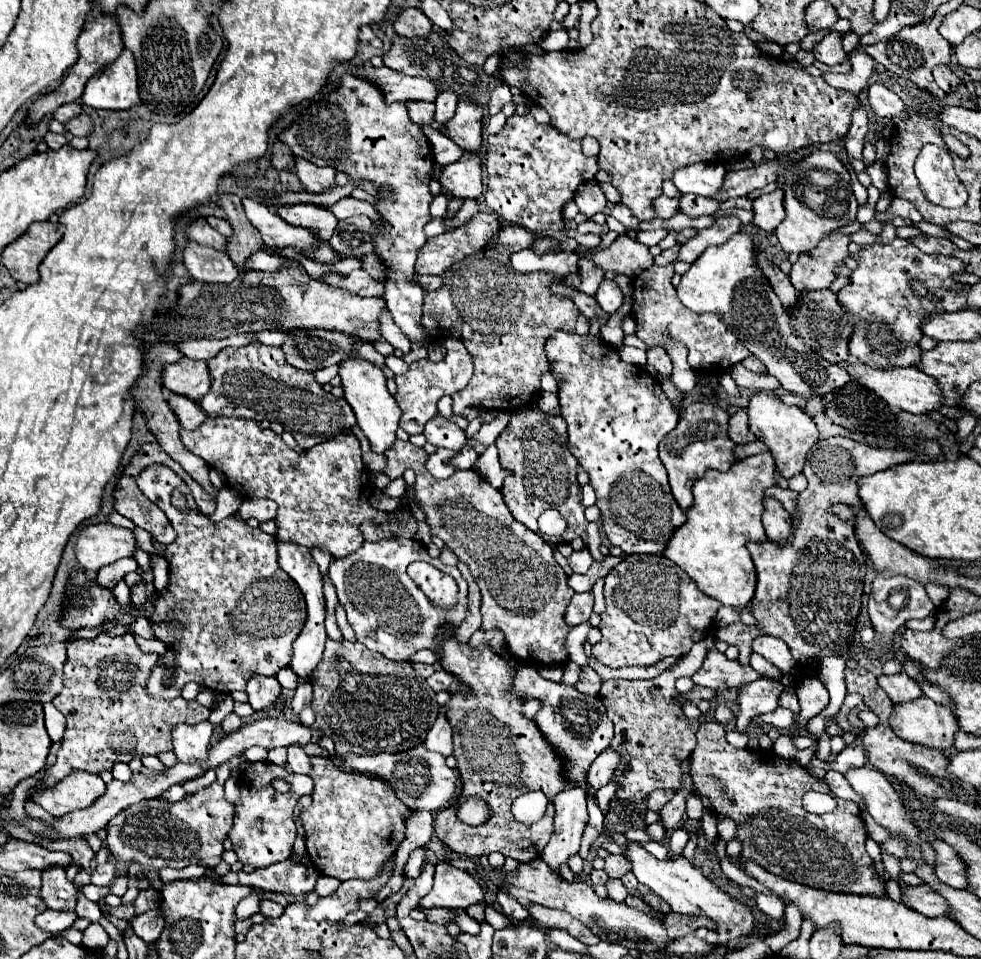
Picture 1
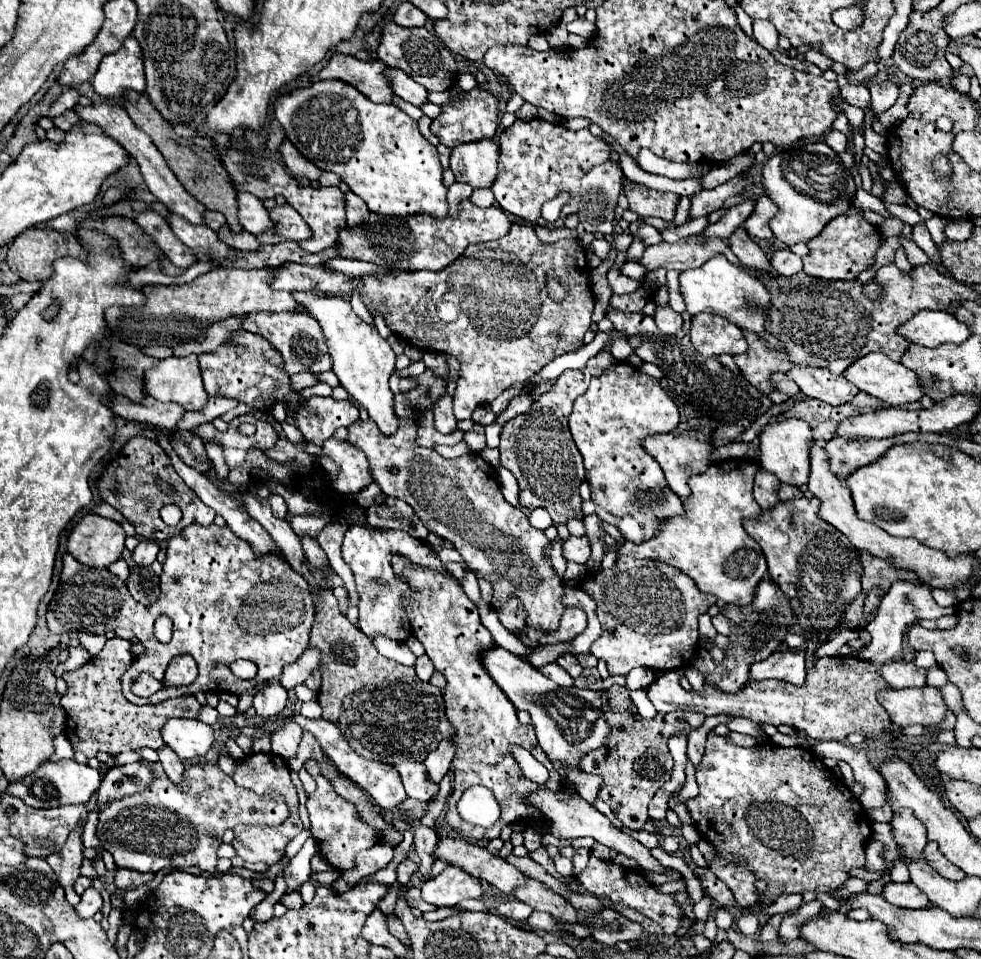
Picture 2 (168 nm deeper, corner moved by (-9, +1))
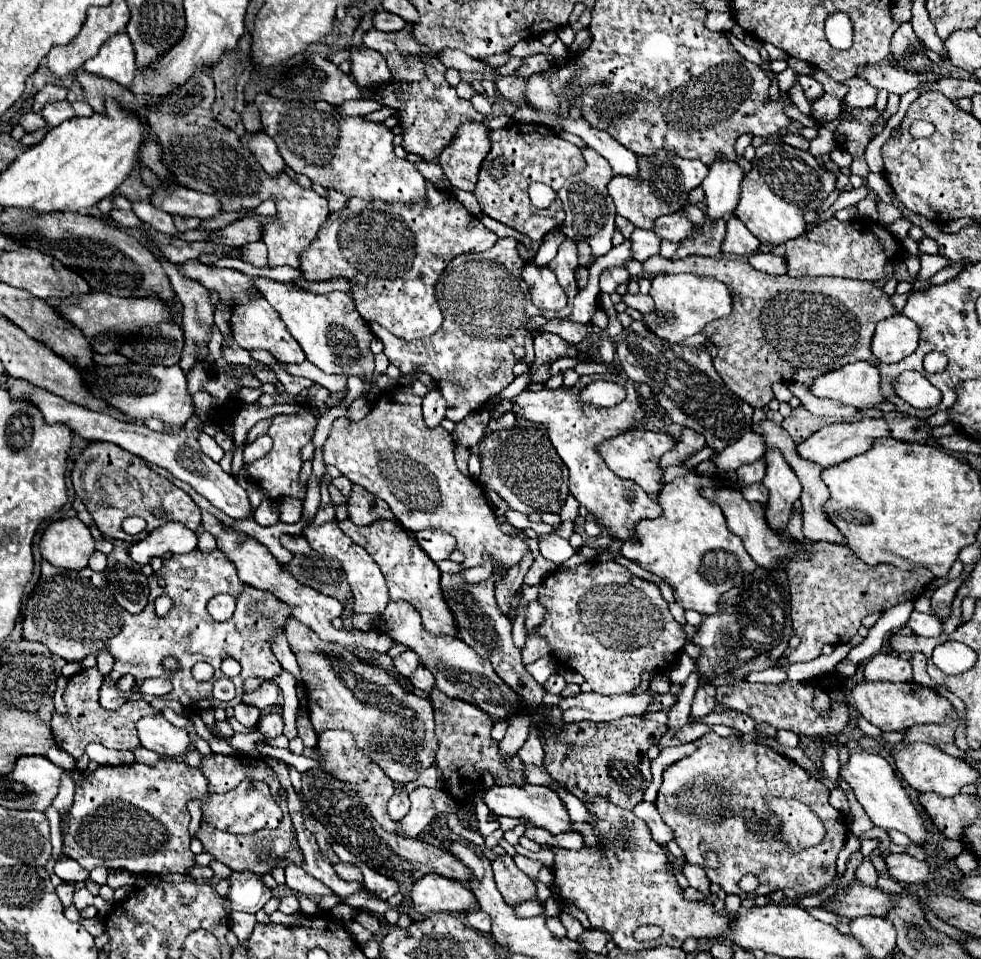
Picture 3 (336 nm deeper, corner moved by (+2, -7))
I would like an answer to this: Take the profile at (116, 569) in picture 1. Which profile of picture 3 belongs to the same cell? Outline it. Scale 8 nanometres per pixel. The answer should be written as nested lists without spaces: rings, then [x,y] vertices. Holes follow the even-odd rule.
[[[167,523],[167,527],[155,529],[149,537],[129,547],[129,557],[139,565],[149,565],[153,557],[171,553],[189,553],[197,547],[197,535],[179,523]]]

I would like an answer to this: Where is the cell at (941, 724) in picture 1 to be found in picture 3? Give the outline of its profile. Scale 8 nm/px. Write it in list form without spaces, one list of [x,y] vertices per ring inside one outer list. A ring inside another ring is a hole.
[[[857,683],[851,689],[851,697],[855,701],[855,707],[859,713],[875,727],[883,731],[905,731],[913,725],[923,723],[937,723],[943,721],[945,715],[951,709],[951,703],[937,695],[933,689],[923,687],[919,683],[903,683],[903,685],[891,685],[891,683]]]

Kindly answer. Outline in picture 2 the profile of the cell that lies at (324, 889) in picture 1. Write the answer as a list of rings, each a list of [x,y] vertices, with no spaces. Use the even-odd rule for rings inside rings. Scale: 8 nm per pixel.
[[[374,845],[372,849],[358,853],[358,857],[354,859],[356,861],[354,869],[346,871],[342,879],[348,883],[356,883],[358,879],[376,873],[378,869],[384,869],[392,861],[392,855],[394,855],[394,849],[390,845]]]

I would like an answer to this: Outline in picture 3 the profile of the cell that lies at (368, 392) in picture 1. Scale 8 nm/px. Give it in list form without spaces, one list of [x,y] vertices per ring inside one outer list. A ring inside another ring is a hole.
[[[259,277],[255,281],[255,287],[259,293],[279,311],[285,327],[295,337],[295,341],[303,347],[303,353],[307,359],[317,365],[323,373],[335,375],[355,375],[359,379],[371,379],[375,371],[373,353],[369,349],[369,343],[373,339],[373,333],[363,321],[363,317],[357,313],[355,303],[347,293],[327,293],[327,295],[313,295],[303,289],[289,287],[285,283],[277,283],[265,277]]]

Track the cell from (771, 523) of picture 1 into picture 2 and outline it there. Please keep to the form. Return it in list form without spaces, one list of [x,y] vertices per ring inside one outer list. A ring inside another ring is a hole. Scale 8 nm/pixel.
[[[760,469],[756,473],[756,477],[754,477],[754,499],[758,501],[758,505],[762,509],[770,509],[780,501],[776,495],[778,485],[780,485],[780,481],[778,481],[778,477],[774,477],[774,473],[770,473],[766,469]]]

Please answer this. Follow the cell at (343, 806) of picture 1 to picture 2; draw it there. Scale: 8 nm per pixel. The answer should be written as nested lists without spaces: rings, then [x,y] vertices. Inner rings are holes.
[[[314,759],[306,761],[304,767],[310,773],[310,777],[316,781],[316,791],[312,795],[308,795],[308,801],[306,801],[306,809],[308,809],[310,823],[312,823],[310,833],[316,839],[316,843],[320,845],[320,849],[326,855],[326,859],[330,861],[330,865],[338,871],[348,871],[348,869],[354,867],[354,857],[360,851],[370,849],[378,839],[376,839],[374,831],[366,823],[362,823],[362,819],[358,817],[354,805],[344,801],[340,795],[334,793],[330,781],[320,775],[318,763]]]

